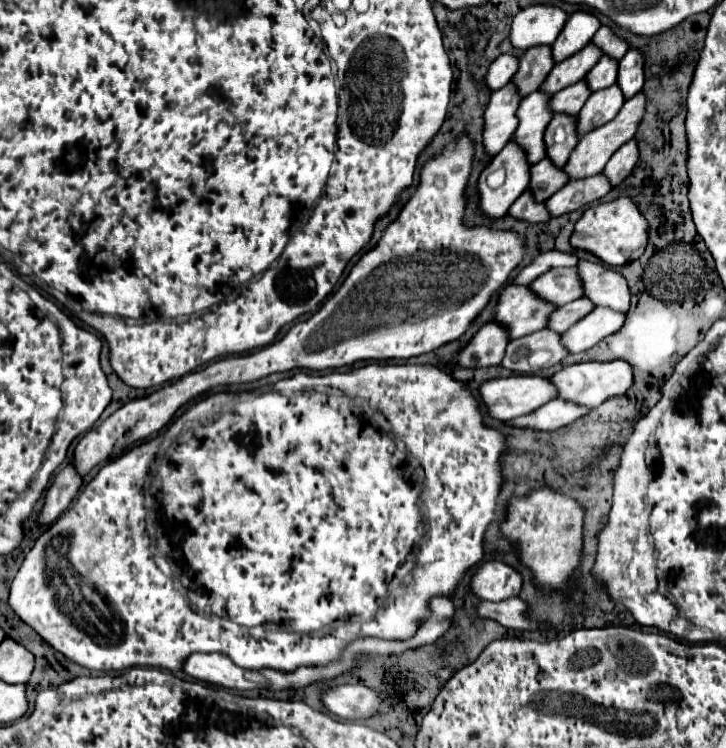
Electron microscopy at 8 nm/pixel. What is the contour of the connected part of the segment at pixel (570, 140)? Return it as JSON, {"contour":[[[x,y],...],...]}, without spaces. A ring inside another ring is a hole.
{"contour":[[[557,113],[545,131],[545,145],[549,147],[551,161],[555,165],[565,165],[569,161],[569,153],[577,147],[577,117],[567,113]]]}

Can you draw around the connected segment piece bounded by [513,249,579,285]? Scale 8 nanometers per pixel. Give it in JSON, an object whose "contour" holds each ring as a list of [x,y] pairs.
{"contour":[[[547,251],[547,253],[541,253],[531,265],[527,265],[517,277],[513,283],[517,285],[529,285],[529,281],[535,281],[537,277],[541,277],[543,273],[547,273],[549,269],[553,267],[571,267],[571,265],[577,265],[577,255],[575,253],[563,253],[563,251]]]}

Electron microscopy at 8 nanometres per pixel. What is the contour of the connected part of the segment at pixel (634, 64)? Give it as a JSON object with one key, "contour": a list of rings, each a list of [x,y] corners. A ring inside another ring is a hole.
{"contour":[[[631,47],[625,57],[619,61],[619,77],[617,77],[617,85],[623,89],[625,99],[633,97],[635,93],[641,91],[643,83],[645,83],[645,55],[641,49]]]}

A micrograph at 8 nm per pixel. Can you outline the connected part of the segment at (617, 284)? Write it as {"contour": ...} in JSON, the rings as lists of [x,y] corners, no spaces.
{"contour":[[[579,261],[579,273],[585,285],[585,297],[589,297],[595,305],[617,311],[629,309],[629,283],[619,271],[593,261]]]}

